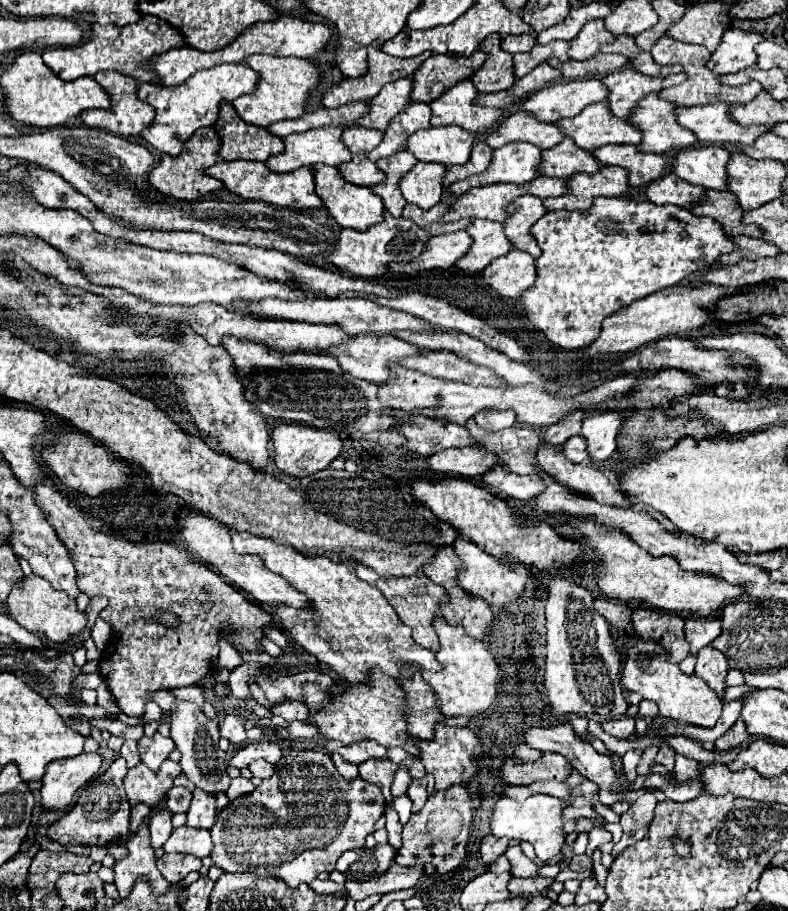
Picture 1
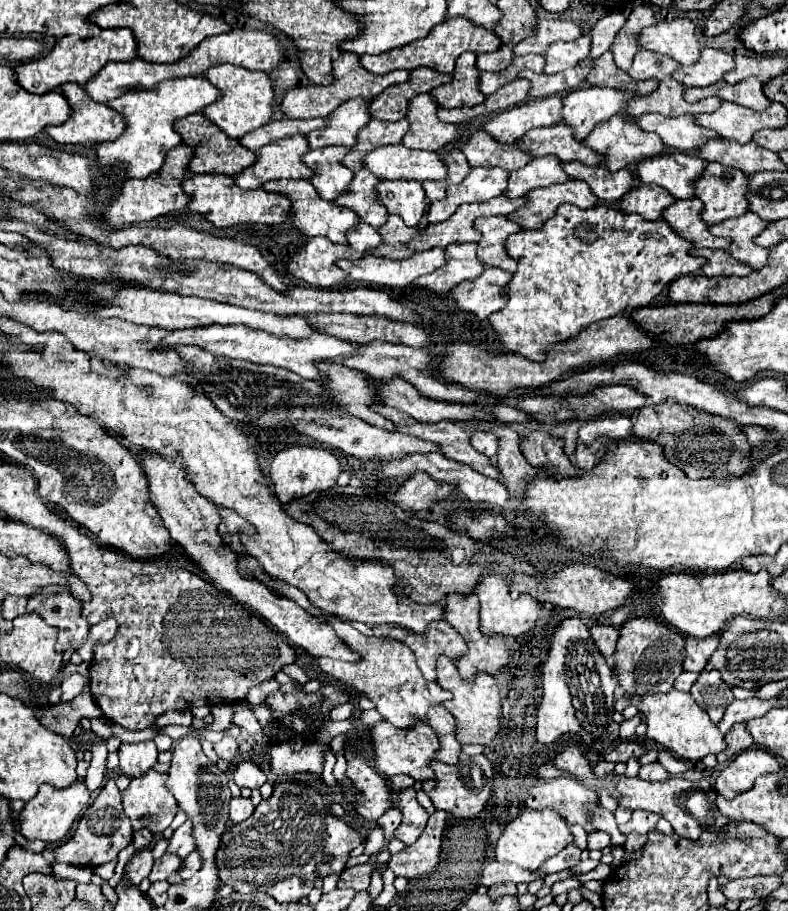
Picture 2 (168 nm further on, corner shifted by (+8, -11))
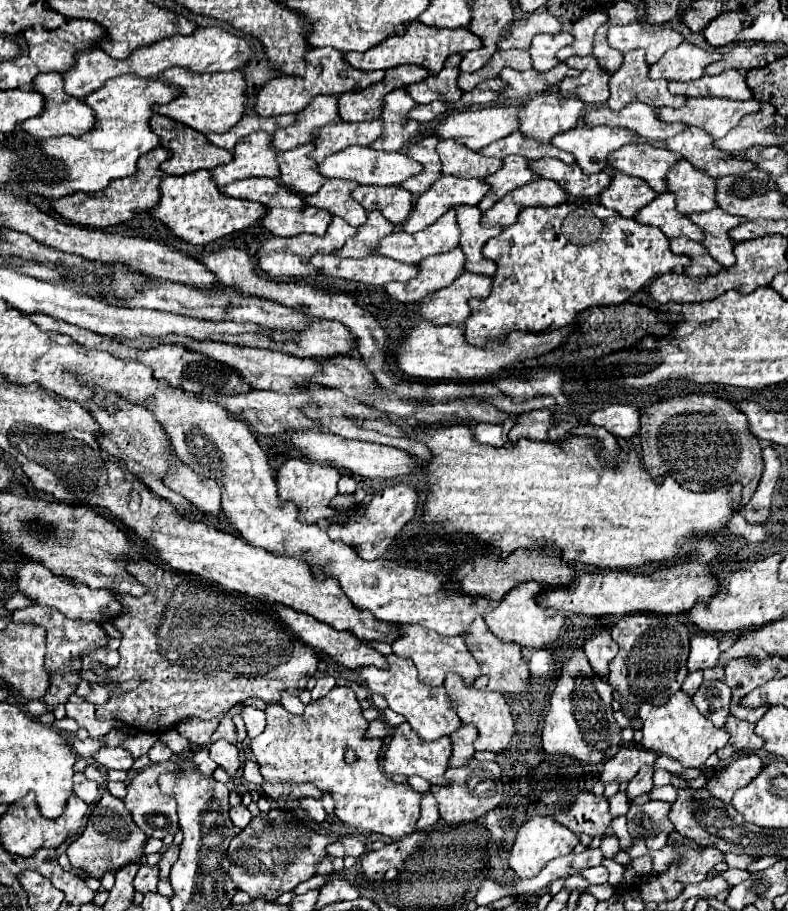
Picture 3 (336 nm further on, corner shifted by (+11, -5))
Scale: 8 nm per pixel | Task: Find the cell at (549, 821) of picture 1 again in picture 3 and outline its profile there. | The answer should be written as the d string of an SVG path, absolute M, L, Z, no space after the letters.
M533 817L517 833L517 839L515 839L515 845L513 845L511 857L509 857L511 869L517 873L519 879L535 877L551 859L569 855L577 843L579 843L579 837L573 835L561 823L557 823L553 817Z

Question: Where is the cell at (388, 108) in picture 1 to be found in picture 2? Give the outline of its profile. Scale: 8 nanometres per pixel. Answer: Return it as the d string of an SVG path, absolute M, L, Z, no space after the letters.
M350 99L342 103L330 117L328 125L324 129L316 129L308 133L308 143L312 149L318 147L328 147L328 145L344 145L344 147L354 147L356 137L364 125L372 121L372 115L368 113L368 103L366 99Z

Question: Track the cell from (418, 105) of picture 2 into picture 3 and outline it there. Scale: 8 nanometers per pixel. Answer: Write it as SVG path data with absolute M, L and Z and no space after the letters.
M403 89L385 95L379 117L385 123L385 131L381 131L381 139L375 139L369 147L377 151L399 151L405 143L413 141L413 137L419 135L419 123L407 119L413 105L415 101Z

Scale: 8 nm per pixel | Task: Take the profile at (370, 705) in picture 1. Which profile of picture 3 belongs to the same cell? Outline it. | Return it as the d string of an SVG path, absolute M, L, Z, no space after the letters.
M403 723L399 727L395 727L393 737L389 741L389 747L385 751L385 759L383 759L383 767L389 775L403 775L403 777L423 777L425 781L429 781L431 785L445 785L449 783L445 779L445 771L449 767L449 755L451 755L451 739L449 737L441 737L437 741L423 741L411 727L409 723Z

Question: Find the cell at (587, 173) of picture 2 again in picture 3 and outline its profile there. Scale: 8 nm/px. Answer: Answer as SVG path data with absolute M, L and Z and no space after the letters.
M539 159L529 163L533 171L537 171L537 177L541 179L551 179L559 183L559 187L571 197L597 197L611 181L611 175L607 171L595 173L595 175L585 175L579 165L565 165L563 161L557 159Z

